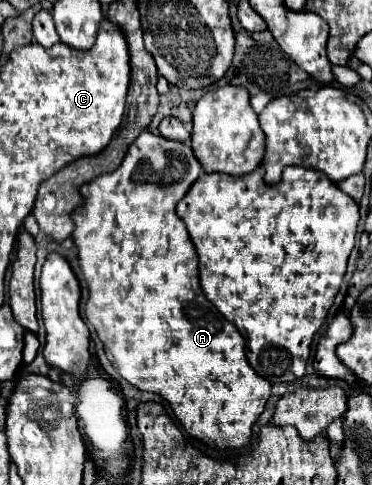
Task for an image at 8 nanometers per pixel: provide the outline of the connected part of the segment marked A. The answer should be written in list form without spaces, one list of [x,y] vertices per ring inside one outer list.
[[[143,131],[135,143],[129,147],[123,163],[119,165],[119,169],[115,169],[113,173],[103,173],[99,175],[93,183],[87,183],[85,187],[81,187],[81,193],[85,197],[85,205],[73,211],[73,223],[75,223],[75,231],[73,231],[73,241],[77,245],[79,251],[79,265],[81,271],[85,275],[85,281],[89,285],[89,301],[85,305],[85,315],[89,319],[89,323],[93,323],[99,339],[105,343],[105,353],[107,359],[111,361],[111,365],[115,367],[115,371],[127,379],[133,387],[141,389],[141,391],[149,391],[149,393],[157,393],[161,395],[165,401],[171,403],[171,409],[175,413],[175,417],[179,419],[179,423],[183,425],[183,429],[203,441],[209,447],[217,447],[217,449],[241,449],[251,441],[251,433],[253,433],[253,423],[257,421],[257,417],[263,413],[265,403],[271,395],[271,385],[267,379],[259,377],[247,363],[245,357],[245,341],[243,335],[233,327],[233,323],[229,323],[215,307],[213,303],[203,295],[201,285],[199,285],[199,259],[195,253],[195,247],[187,235],[185,223],[177,217],[175,213],[175,205],[185,197],[185,193],[189,191],[189,187],[197,181],[197,177],[201,175],[201,165],[195,159],[193,151],[189,145],[179,143],[179,141],[171,141],[165,137],[157,137],[151,131]]]

